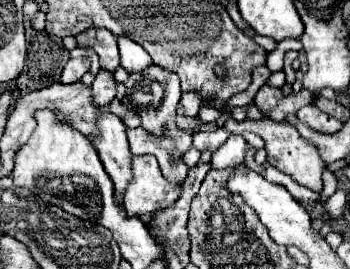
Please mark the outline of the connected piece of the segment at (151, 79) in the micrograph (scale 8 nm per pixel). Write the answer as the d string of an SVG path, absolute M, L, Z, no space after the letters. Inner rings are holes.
M152 64L150 68L146 68L140 74L130 74L126 86L126 98L124 98L124 106L134 106L136 110L140 110L142 116L142 128L146 128L150 134L156 136L170 136L176 144L174 156L182 156L190 146L192 146L192 136L182 132L176 126L176 104L182 96L182 88L180 88L180 78L174 72L168 72L156 64ZM162 126L168 126L166 132L162 132Z

